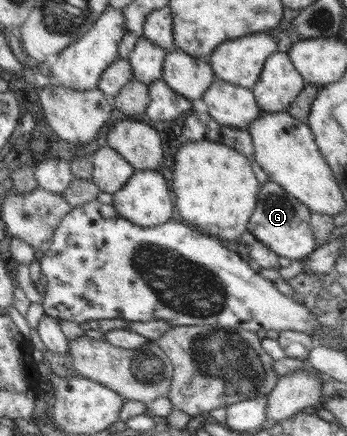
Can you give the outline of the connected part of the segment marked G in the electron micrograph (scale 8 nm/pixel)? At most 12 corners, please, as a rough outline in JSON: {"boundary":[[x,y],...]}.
{"boundary":[[268,180],[247,231],[278,257],[317,248],[311,211]]}

